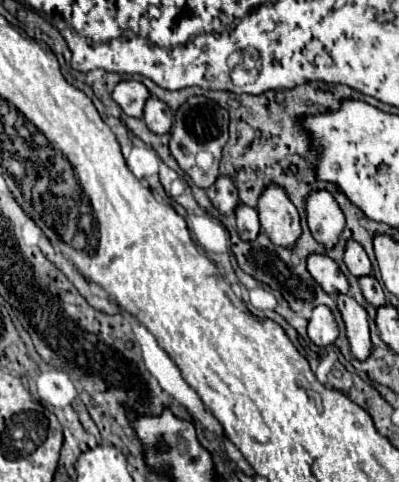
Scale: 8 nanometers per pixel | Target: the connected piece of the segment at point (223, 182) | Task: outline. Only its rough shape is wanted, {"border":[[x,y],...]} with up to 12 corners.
{"border":[[227,175],[207,189],[211,203],[231,215],[239,203],[237,189]]}

